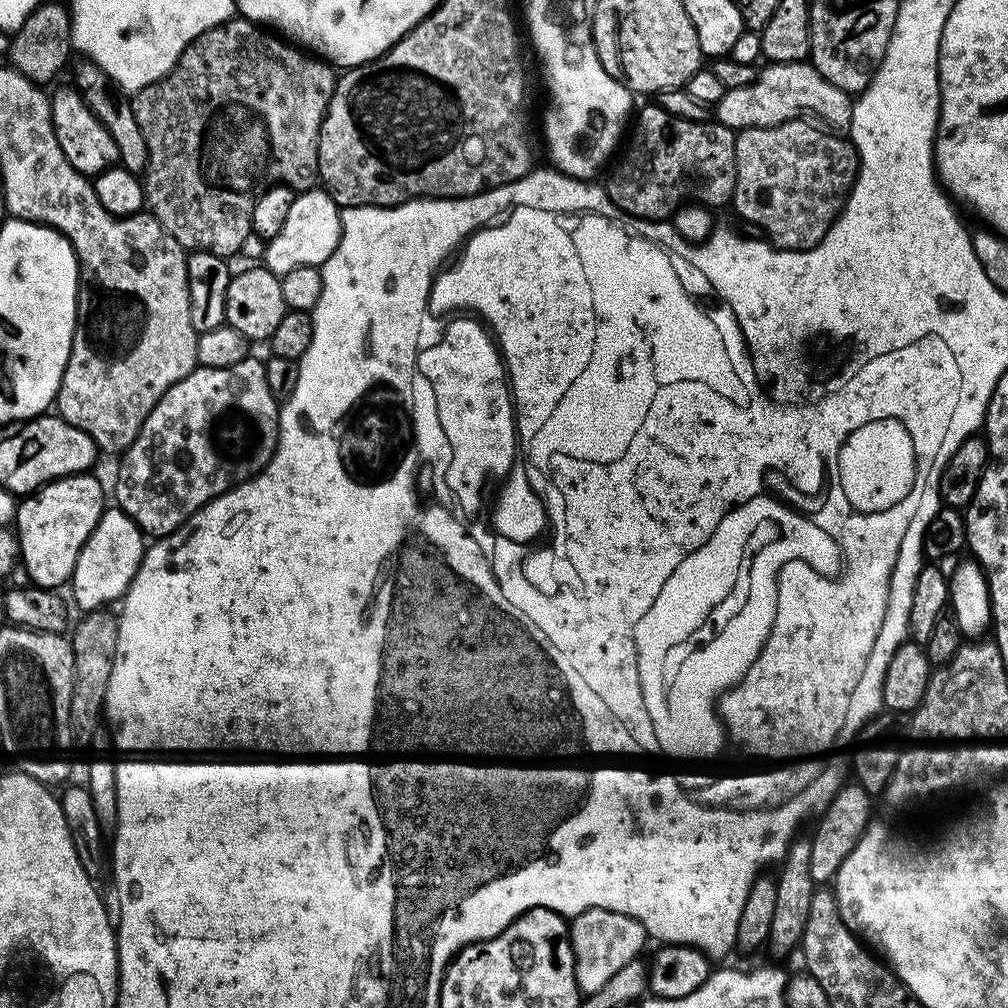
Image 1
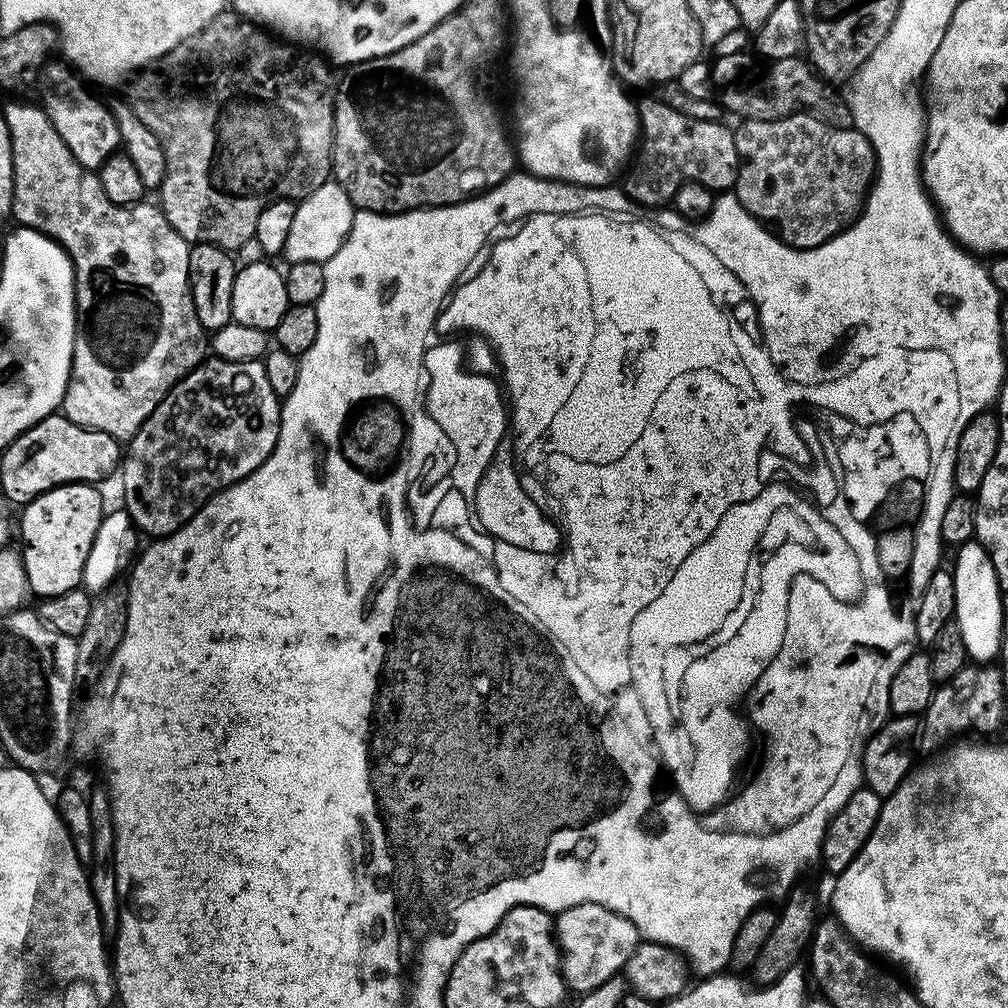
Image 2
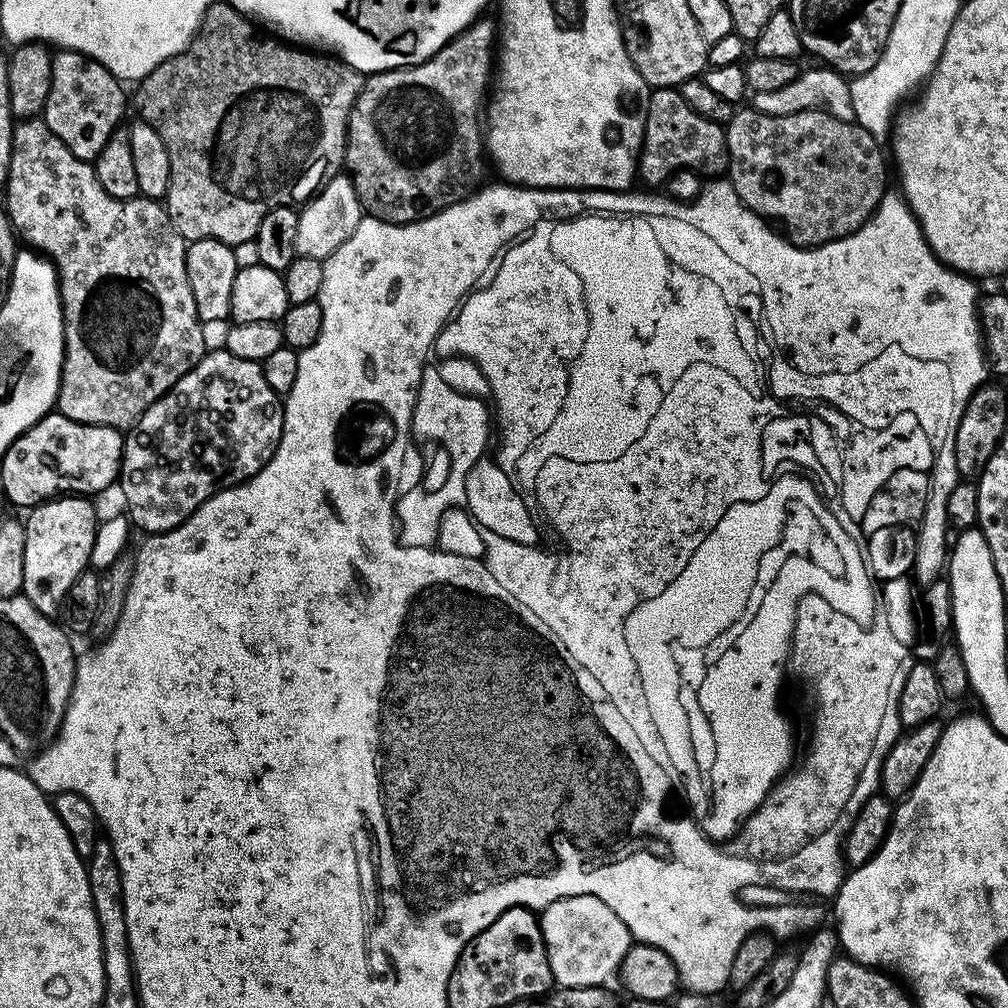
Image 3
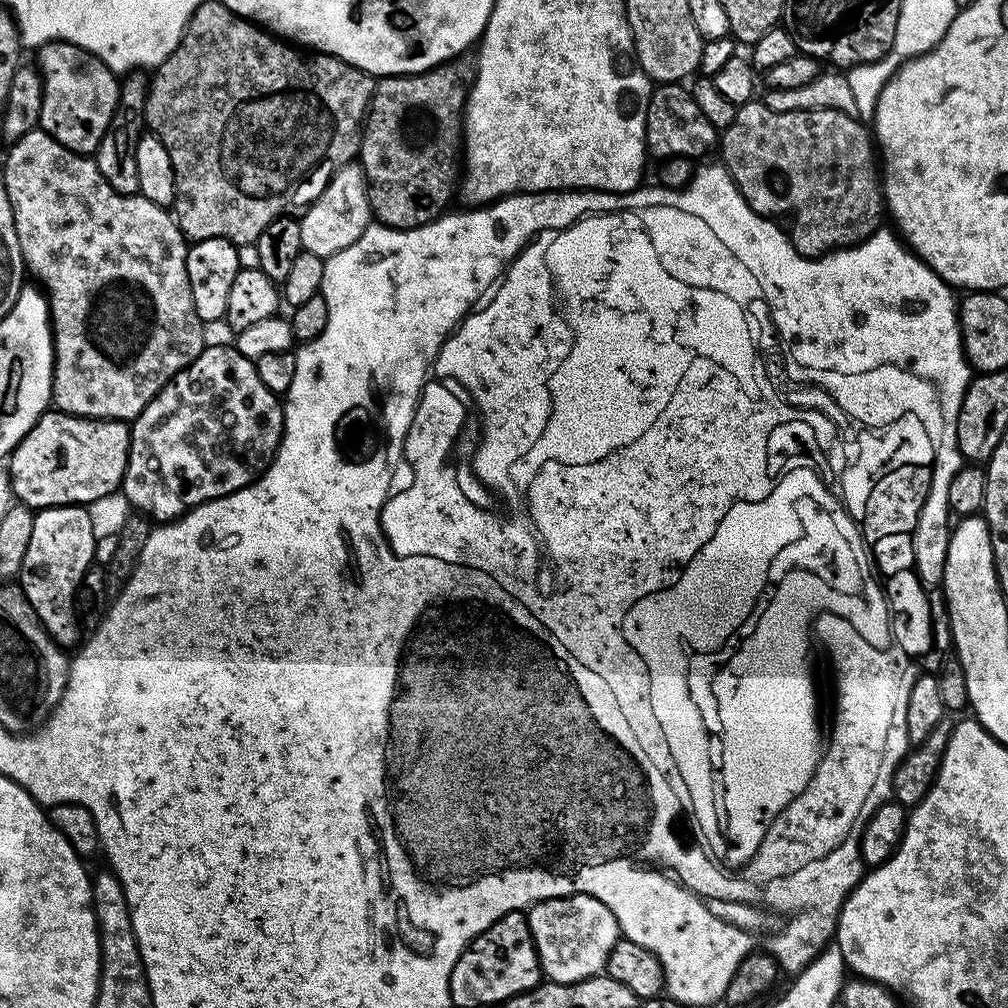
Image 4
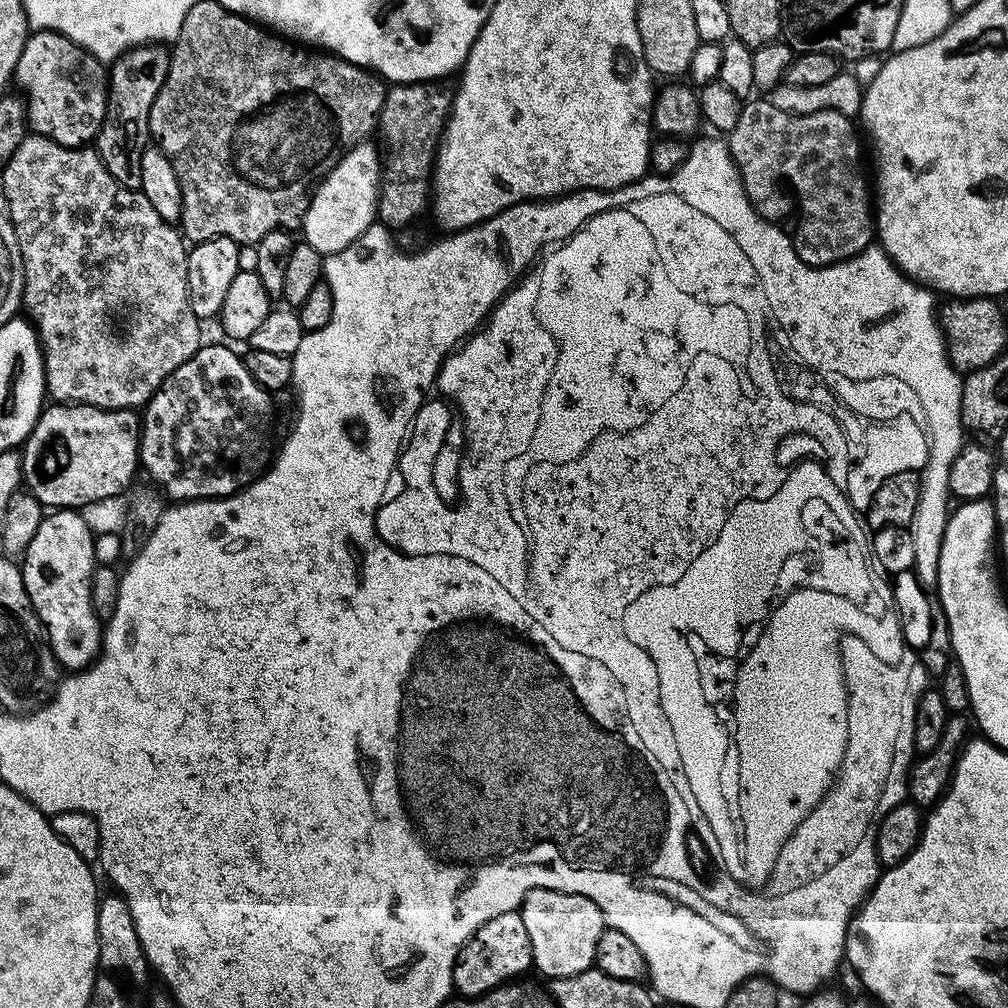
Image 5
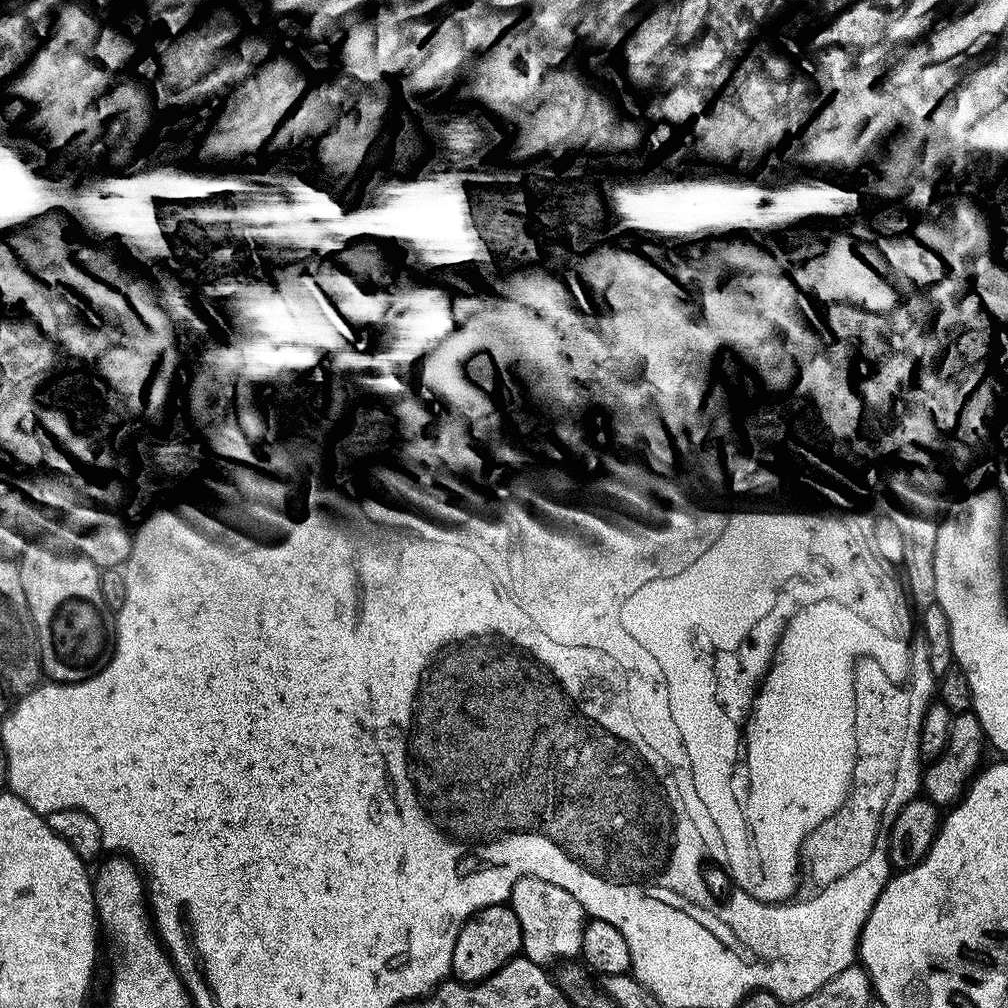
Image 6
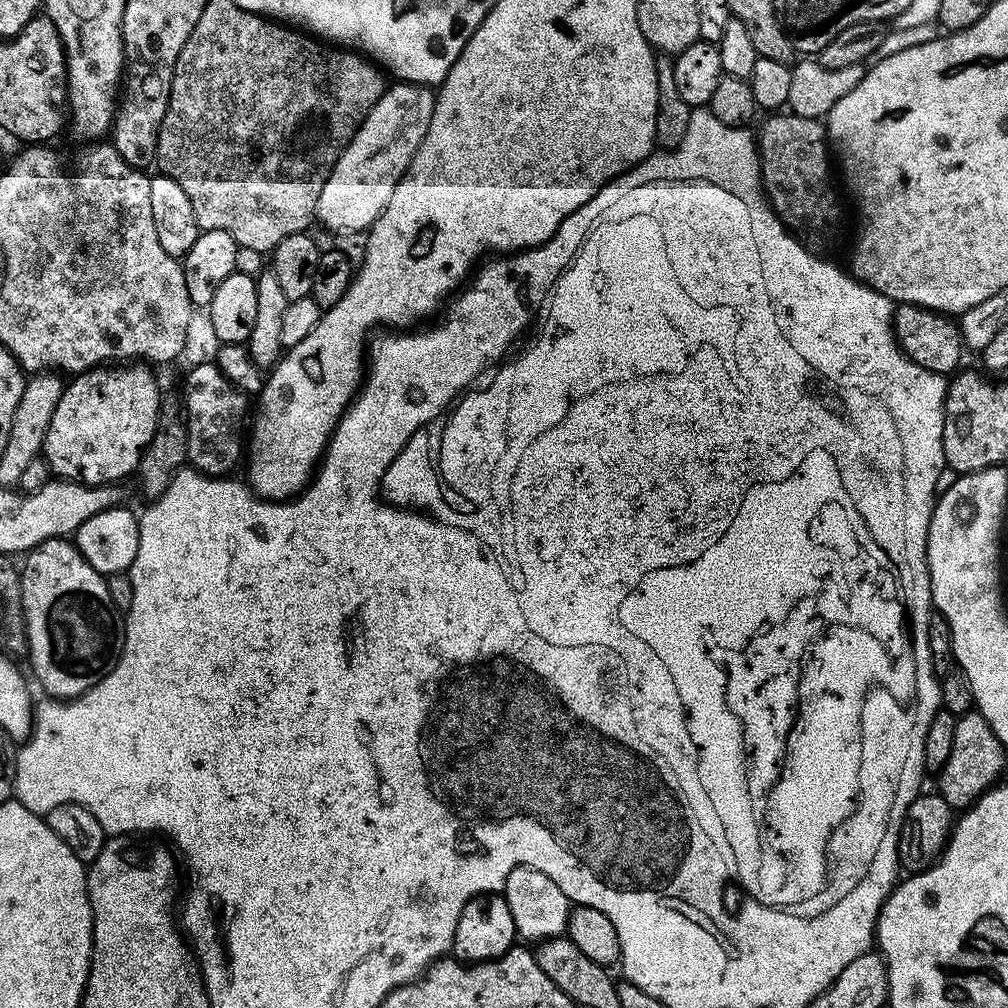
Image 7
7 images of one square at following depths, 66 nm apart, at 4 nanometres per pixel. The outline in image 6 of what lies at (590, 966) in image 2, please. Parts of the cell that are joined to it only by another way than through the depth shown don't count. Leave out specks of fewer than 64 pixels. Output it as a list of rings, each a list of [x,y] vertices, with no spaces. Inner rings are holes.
[[[527,876],[514,882],[510,907],[522,926],[522,952],[529,960],[549,966],[555,960],[564,960],[567,956],[580,956],[586,913],[574,894],[566,894],[566,890],[562,890],[562,886],[554,886],[554,882]]]

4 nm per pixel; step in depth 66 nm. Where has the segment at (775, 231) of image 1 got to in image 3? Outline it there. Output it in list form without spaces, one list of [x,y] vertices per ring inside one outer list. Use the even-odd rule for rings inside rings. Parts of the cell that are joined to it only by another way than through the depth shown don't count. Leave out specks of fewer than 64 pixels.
[[[744,106],[741,110],[733,111],[732,117],[728,119],[724,133],[726,134],[726,146],[728,147],[728,171],[727,179],[731,180],[738,198],[743,202],[755,216],[762,216],[771,222],[782,233],[785,240],[796,245],[797,248],[821,248],[823,244],[829,244],[835,240],[846,238],[854,234],[868,220],[869,216],[875,214],[876,207],[882,202],[884,193],[889,191],[888,164],[884,161],[884,152],[880,149],[881,141],[871,136],[861,124],[850,120],[839,120],[825,112],[818,110],[806,110],[798,114],[762,114],[751,106]]]

